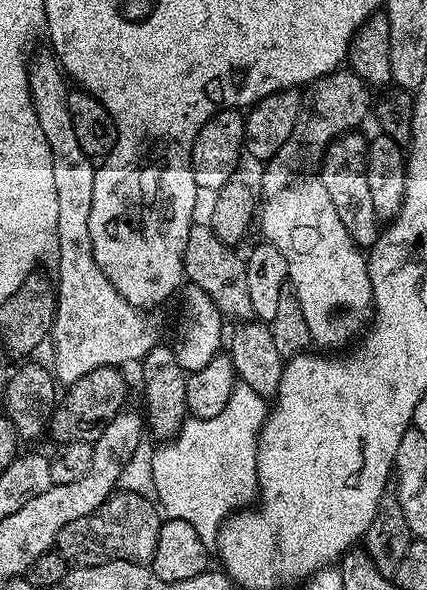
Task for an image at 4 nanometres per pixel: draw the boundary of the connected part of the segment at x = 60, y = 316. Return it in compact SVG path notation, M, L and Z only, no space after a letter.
M45 51L42 57L37 57L28 62L29 67L29 94L31 95L31 103L35 115L39 119L39 131L43 131L43 139L47 139L47 147L51 147L51 171L55 175L55 199L59 199L59 219L57 220L57 231L55 234L55 249L57 245L57 277L55 276L55 296L57 299L57 310L55 311L55 319L53 320L53 331L51 334L51 346L53 345L53 365L51 364L51 372L62 386L68 387L76 383L79 379L83 379L83 375L87 375L91 371L95 371L104 365L114 367L125 367L128 361L134 363L140 362L147 355L147 351L151 351L151 347L158 344L157 325L148 317L145 312L138 306L127 303L127 299L123 299L123 295L119 295L119 291L115 291L115 287L111 287L111 279L107 279L107 275L103 275L101 265L95 263L95 255L93 254L93 240L91 239L91 231L89 230L89 216L93 210L93 188L95 187L95 161L83 153L79 147L78 137L75 136L74 124L71 121L71 112L68 111L68 95L70 86L67 84L67 78L60 65L57 64L56 57L52 52Z

